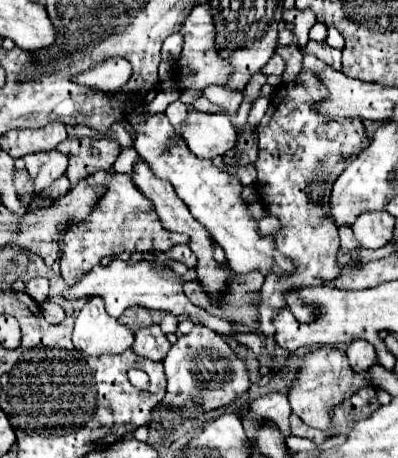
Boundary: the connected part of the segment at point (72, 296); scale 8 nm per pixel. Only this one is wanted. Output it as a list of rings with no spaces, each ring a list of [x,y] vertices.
[[[114,259],[110,265],[102,267],[102,265],[96,265],[92,271],[88,271],[76,285],[68,287],[62,295],[64,299],[68,301],[78,301],[82,297],[100,297],[104,301],[104,307],[106,311],[112,315],[112,317],[120,317],[122,311],[130,305],[142,305],[146,309],[158,309],[158,311],[168,311],[172,315],[188,315],[190,321],[194,325],[206,325],[208,329],[220,333],[220,335],[232,335],[236,325],[228,323],[228,321],[222,321],[218,317],[212,317],[208,315],[204,309],[198,309],[196,305],[192,305],[188,301],[188,297],[184,297],[182,293],[182,285],[184,281],[180,277],[176,277],[174,271],[168,271],[168,269],[158,269],[146,261],[138,261],[136,265],[128,265],[126,261],[118,261]]]

